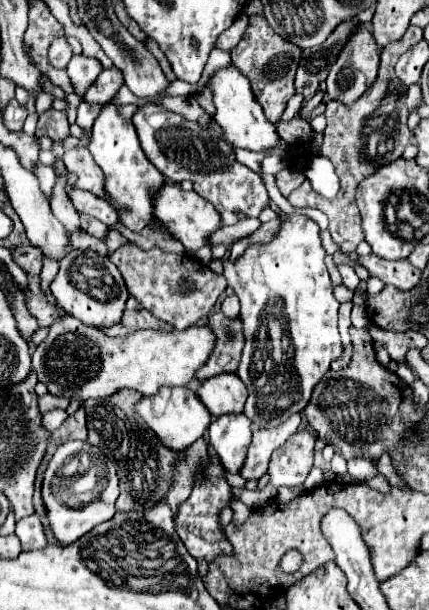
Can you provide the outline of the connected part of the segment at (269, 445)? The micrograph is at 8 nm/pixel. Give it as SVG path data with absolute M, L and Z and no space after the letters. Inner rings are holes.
M297 413L297 415L291 415L279 427L273 427L273 429L255 429L251 445L249 445L249 451L247 451L245 465L241 469L241 475L245 479L261 477L267 471L271 453L277 447L281 447L297 431L299 423L301 423L301 415Z

